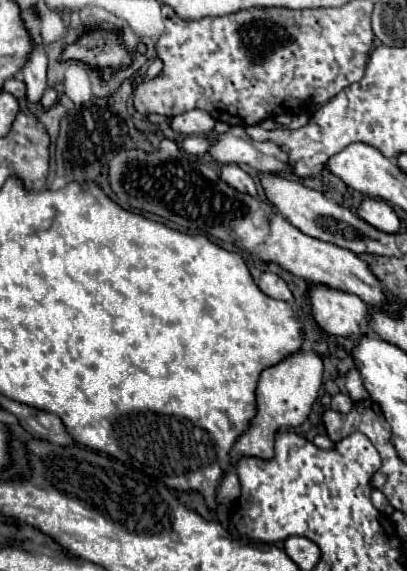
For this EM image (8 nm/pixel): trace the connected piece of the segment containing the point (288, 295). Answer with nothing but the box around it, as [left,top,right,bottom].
[258,272,292,302]

